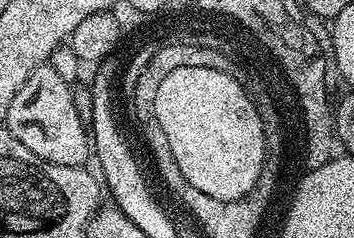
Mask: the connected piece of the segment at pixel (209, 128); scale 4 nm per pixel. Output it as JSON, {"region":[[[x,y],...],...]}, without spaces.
{"region":[[[179,68],[161,81],[155,93],[158,105],[156,118],[162,124],[169,143],[174,146],[177,165],[189,183],[198,191],[221,201],[227,201],[247,190],[258,173],[262,138],[259,121],[251,108],[251,97],[236,75],[215,71],[213,68]]]}

